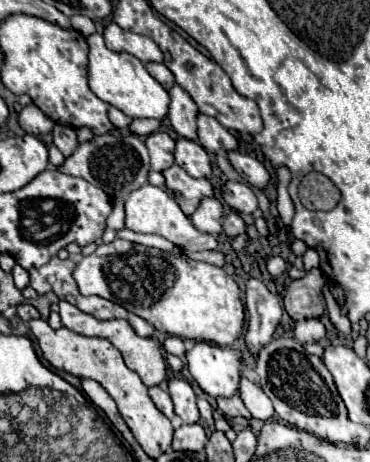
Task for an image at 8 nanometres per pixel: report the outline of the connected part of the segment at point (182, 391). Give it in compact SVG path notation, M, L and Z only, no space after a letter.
M180 378L170 380L168 386L170 386L168 390L170 390L172 402L174 402L176 414L182 418L184 424L196 424L200 420L200 412L196 406L194 388L186 380L180 380Z

